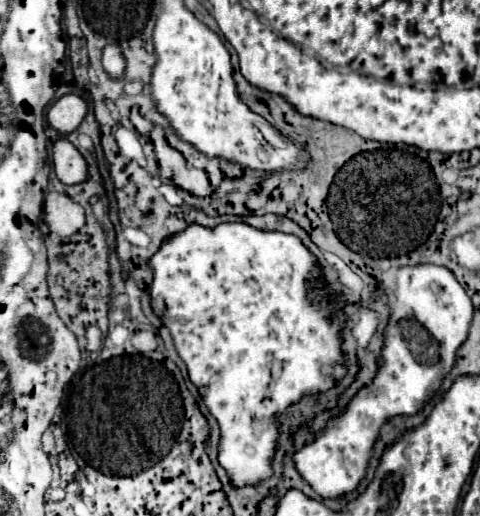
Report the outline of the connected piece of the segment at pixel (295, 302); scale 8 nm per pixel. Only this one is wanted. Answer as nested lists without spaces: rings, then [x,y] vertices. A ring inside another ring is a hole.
[[[221,223],[215,229],[207,229],[201,225],[189,225],[185,231],[169,237],[163,247],[151,257],[151,267],[153,267],[153,285],[151,285],[151,307],[155,315],[161,317],[163,325],[169,327],[177,353],[187,365],[189,379],[197,385],[207,409],[213,413],[213,417],[219,421],[221,427],[221,443],[219,443],[219,463],[223,469],[229,473],[231,483],[235,487],[243,485],[253,485],[257,481],[269,479],[271,477],[271,459],[275,455],[277,447],[277,417],[295,401],[299,401],[303,395],[313,395],[317,391],[327,391],[333,387],[335,379],[345,375],[343,355],[341,355],[341,341],[339,341],[339,329],[341,329],[341,305],[339,303],[329,303],[329,305],[319,305],[317,299],[311,299],[305,289],[305,279],[319,277],[317,271],[317,261],[315,257],[305,249],[305,245],[295,237],[295,235],[285,235],[285,233],[271,233],[271,231],[257,231],[245,223]]]

